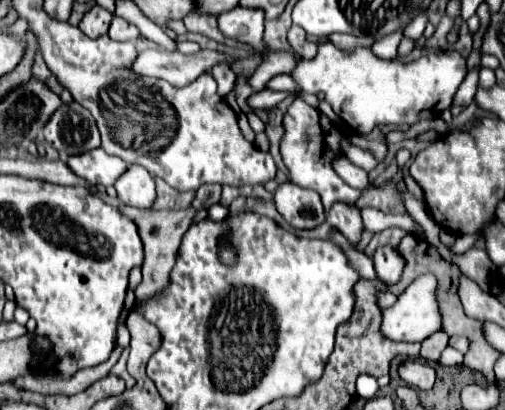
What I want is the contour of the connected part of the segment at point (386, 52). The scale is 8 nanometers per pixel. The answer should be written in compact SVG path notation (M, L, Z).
M401 32L399 34L391 34L391 38L383 38L383 40L377 40L371 50L373 54L377 54L379 58L395 58L397 56L397 46L401 42Z

